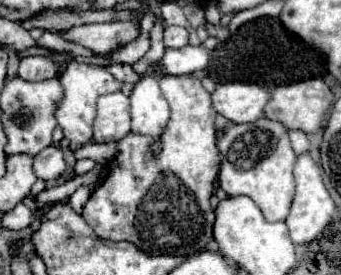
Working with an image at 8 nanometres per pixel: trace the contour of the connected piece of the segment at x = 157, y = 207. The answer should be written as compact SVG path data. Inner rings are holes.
M161 77L161 91L167 97L171 107L171 117L167 129L157 139L159 151L153 151L153 137L139 137L135 133L125 135L117 141L117 155L107 163L105 179L95 187L87 203L83 205L81 217L95 231L97 237L109 241L131 241L147 255L181 255L191 257L201 253L213 239L213 221L215 213L209 205L213 185L219 173L219 149L215 135L215 109L211 105L211 93L203 89L197 77Z

